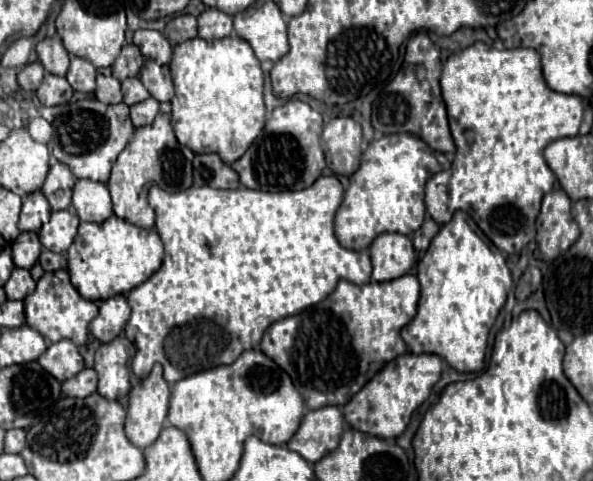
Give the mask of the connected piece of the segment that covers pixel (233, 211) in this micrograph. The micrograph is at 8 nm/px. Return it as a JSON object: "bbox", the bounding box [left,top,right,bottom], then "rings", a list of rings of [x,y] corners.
{"bbox":[125,175,369,383],"rings":[[[335,175],[319,177],[311,187],[301,191],[279,193],[253,191],[247,187],[219,191],[209,185],[193,185],[179,193],[167,193],[153,185],[149,189],[149,205],[157,215],[155,229],[165,245],[165,259],[157,273],[127,295],[131,319],[127,321],[125,335],[137,349],[131,361],[133,373],[147,377],[153,363],[161,363],[163,369],[167,369],[165,381],[175,383],[185,375],[229,365],[243,351],[257,349],[271,323],[323,301],[341,279],[355,285],[369,283],[369,253],[345,249],[335,239],[333,217],[341,199],[343,185]]]}

